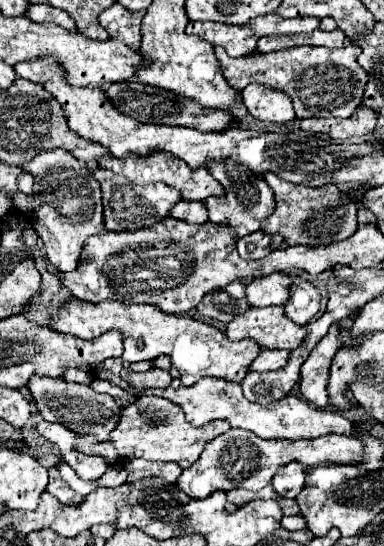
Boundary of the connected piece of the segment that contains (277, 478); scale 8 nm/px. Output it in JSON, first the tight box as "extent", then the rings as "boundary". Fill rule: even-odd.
{"extent":[271,460,307,498],"boundary":[[[293,460],[293,462],[289,462],[277,470],[271,484],[279,496],[297,498],[297,494],[305,486],[305,476],[307,476],[307,466]]]}

